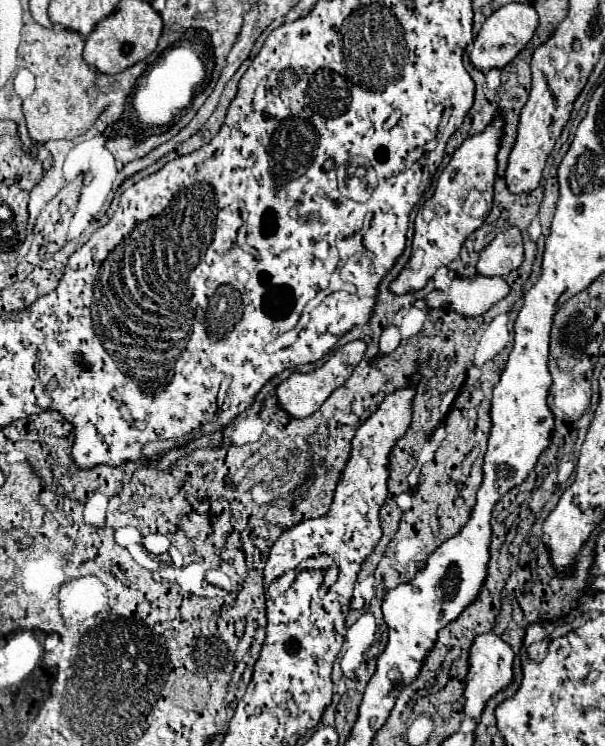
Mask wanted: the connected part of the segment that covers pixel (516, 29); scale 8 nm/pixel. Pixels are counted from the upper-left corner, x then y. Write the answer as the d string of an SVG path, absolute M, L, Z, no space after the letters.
M511 2L503 8L499 8L497 12L493 12L487 22L483 24L481 32L475 38L473 50L469 54L469 60L473 64L475 70L487 74L489 70L501 70L505 68L523 48L525 44L531 40L533 32L537 28L537 12L531 4L519 4L519 2Z

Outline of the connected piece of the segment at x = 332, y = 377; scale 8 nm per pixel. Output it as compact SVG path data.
M355 340L355 342L349 342L349 344L345 344L343 348L335 350L335 354L333 354L321 368L315 368L313 372L307 372L307 374L293 372L285 382L281 382L281 384L275 388L275 396L277 396L279 408L285 410L291 418L311 416L311 414L317 412L319 406L331 396L333 390L337 390L341 384L345 384L345 382L349 380L353 368L361 362L363 352L365 352L365 342Z

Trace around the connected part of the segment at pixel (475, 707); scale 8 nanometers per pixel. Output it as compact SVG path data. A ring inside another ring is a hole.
M493 632L477 636L477 640L473 640L473 648L469 650L469 668L467 668L467 676L465 676L465 688L463 688L463 696L465 696L463 712L477 720L483 712L485 702L495 692L505 688L511 682L511 676L513 676L513 650L511 650L511 646L505 644Z

